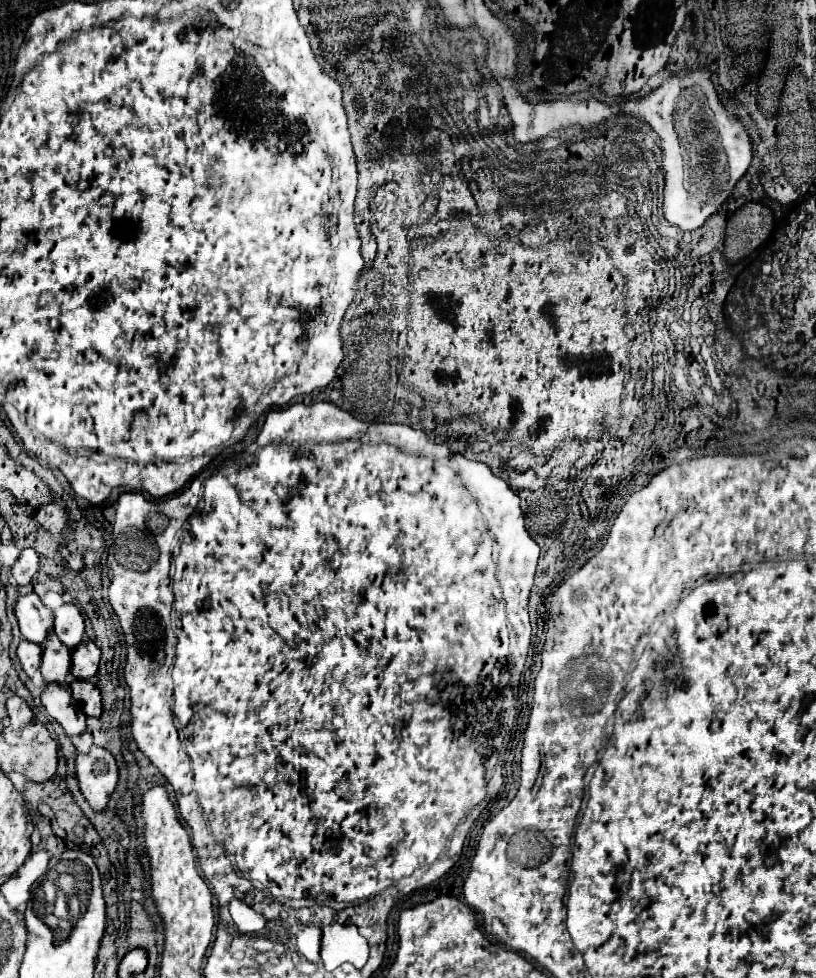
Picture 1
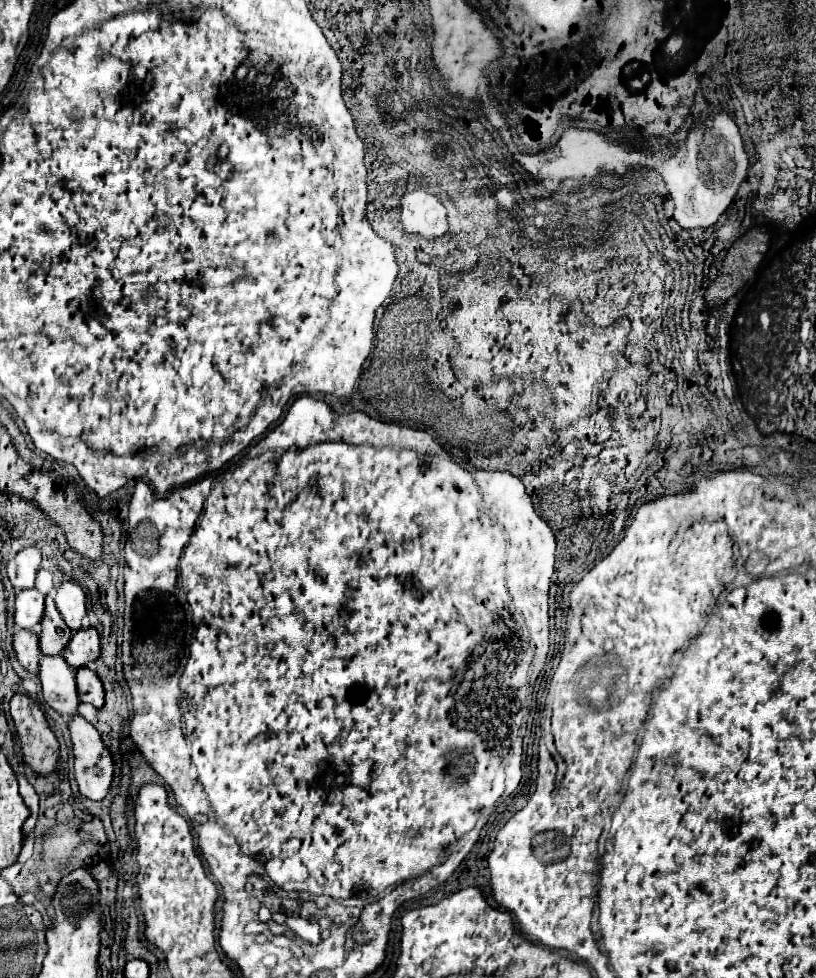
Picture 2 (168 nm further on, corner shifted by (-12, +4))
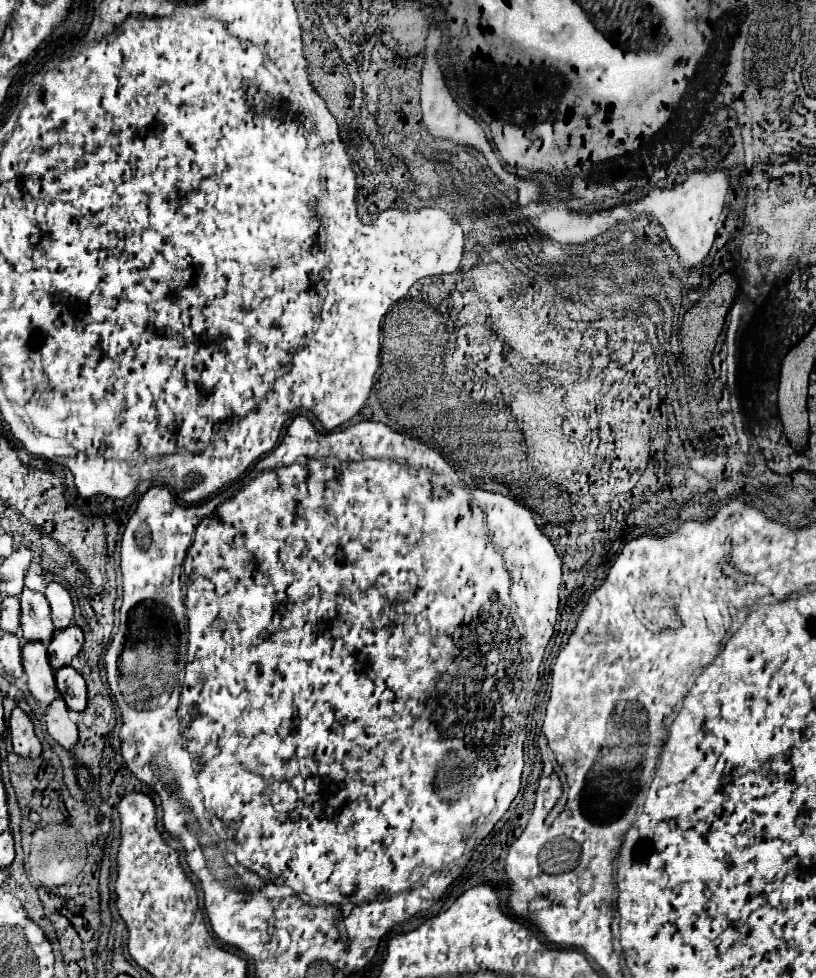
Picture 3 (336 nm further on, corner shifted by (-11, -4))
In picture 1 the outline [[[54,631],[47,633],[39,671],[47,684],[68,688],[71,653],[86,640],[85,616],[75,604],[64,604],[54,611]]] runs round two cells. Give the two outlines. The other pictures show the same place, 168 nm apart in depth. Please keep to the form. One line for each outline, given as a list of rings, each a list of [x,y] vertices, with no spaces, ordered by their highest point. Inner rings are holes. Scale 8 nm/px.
[[[64,604],[54,611],[54,631],[62,644],[74,651],[86,640],[85,616],[75,604]]]
[[[55,631],[47,633],[42,652],[42,663],[39,671],[47,684],[56,684],[68,688],[68,676],[70,676],[71,653],[56,636]]]

